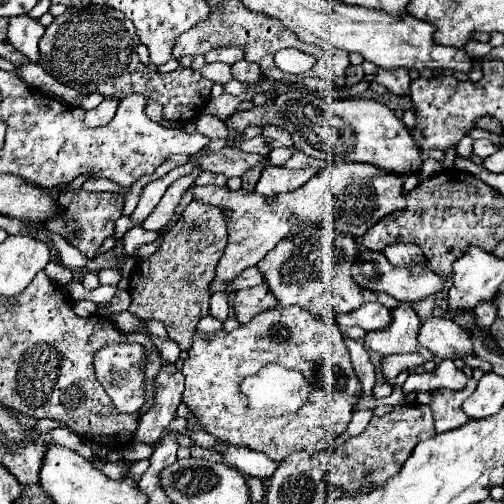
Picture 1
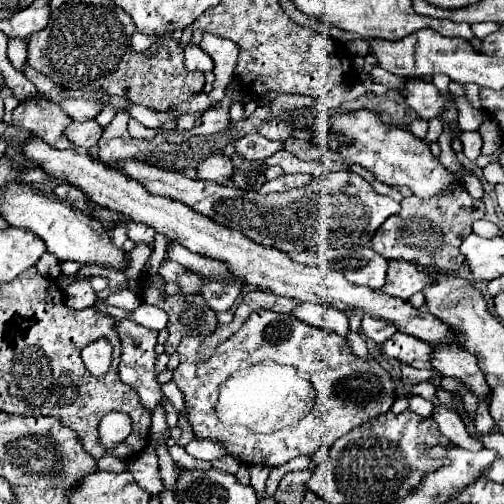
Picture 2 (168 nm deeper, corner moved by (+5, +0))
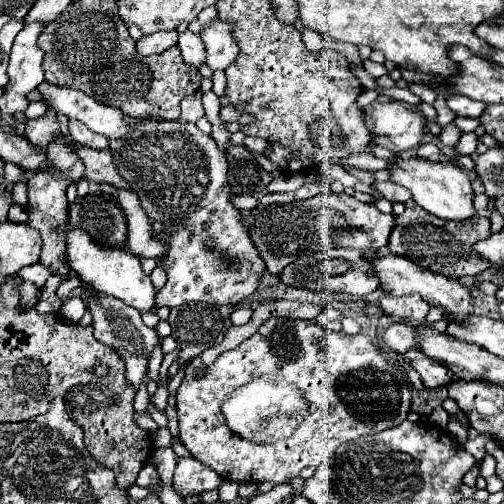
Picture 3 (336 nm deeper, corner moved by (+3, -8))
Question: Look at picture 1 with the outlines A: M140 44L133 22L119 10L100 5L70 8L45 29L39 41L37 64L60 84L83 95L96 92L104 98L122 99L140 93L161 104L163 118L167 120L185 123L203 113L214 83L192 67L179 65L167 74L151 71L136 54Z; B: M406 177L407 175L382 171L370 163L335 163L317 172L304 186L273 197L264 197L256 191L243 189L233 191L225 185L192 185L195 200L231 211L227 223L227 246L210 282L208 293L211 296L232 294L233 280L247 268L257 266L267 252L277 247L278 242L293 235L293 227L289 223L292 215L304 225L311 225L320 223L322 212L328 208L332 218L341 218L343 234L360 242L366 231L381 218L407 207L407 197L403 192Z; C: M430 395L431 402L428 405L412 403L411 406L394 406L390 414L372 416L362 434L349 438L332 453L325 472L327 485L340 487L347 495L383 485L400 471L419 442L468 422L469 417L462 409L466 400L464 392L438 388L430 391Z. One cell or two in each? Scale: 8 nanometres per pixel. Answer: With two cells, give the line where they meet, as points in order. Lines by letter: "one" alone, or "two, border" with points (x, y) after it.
A: one
B: one
C: two, border (427, 405), (432, 413), (433, 427), (436, 433)

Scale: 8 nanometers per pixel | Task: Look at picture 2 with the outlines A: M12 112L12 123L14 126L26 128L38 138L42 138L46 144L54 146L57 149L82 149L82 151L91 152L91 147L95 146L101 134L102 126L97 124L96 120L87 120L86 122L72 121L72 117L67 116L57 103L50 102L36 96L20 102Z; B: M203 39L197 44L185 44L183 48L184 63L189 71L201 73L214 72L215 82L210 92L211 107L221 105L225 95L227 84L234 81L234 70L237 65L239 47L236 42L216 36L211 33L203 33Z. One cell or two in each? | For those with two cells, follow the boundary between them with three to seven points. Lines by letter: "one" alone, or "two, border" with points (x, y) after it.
A: two, border (72, 121), (64, 129), (63, 134), (77, 147)
B: two, border (198, 46), (212, 60), (212, 70)

